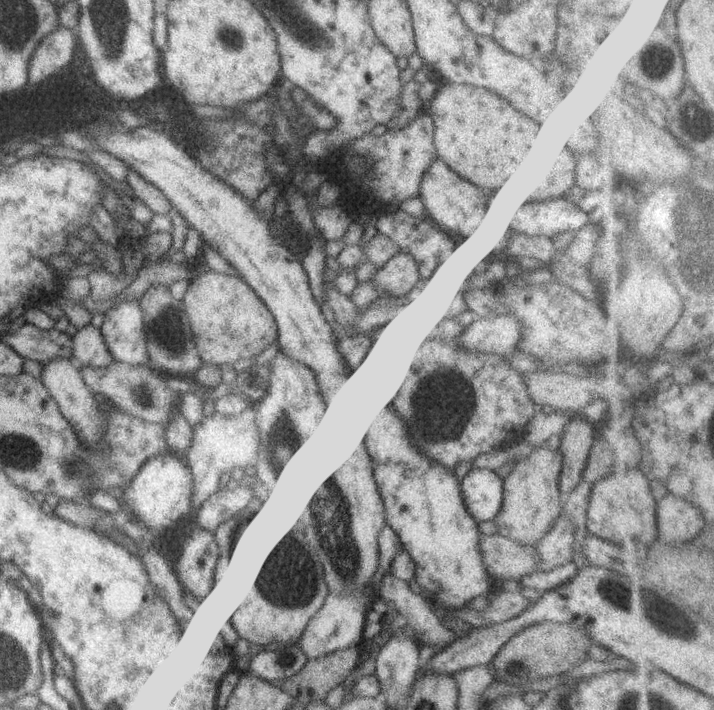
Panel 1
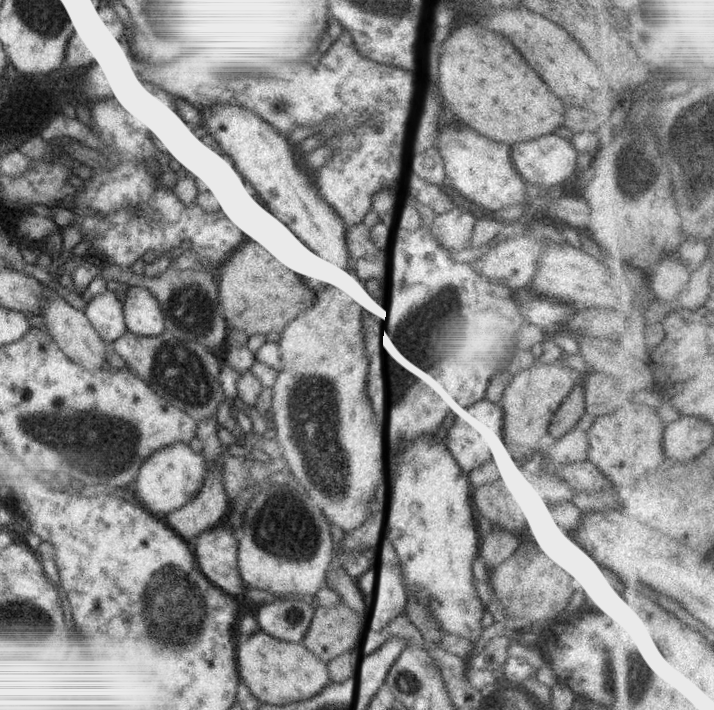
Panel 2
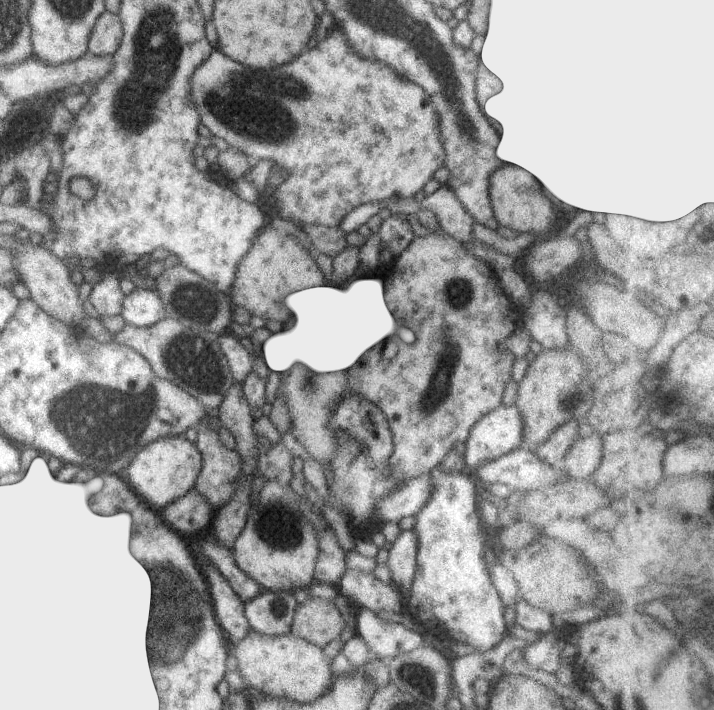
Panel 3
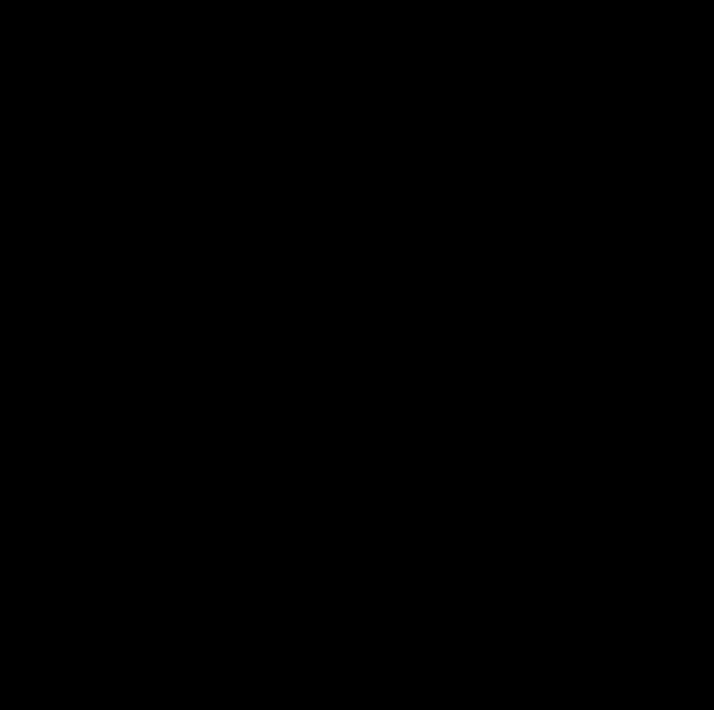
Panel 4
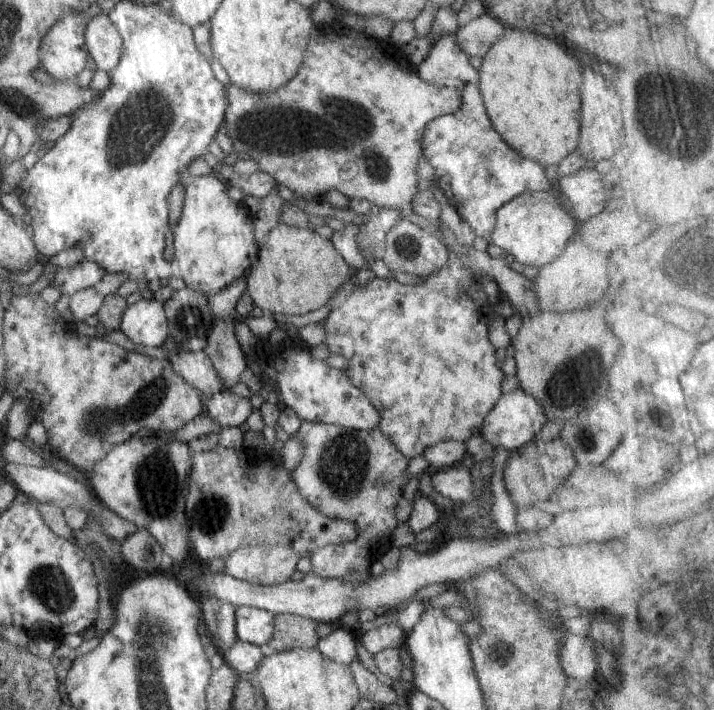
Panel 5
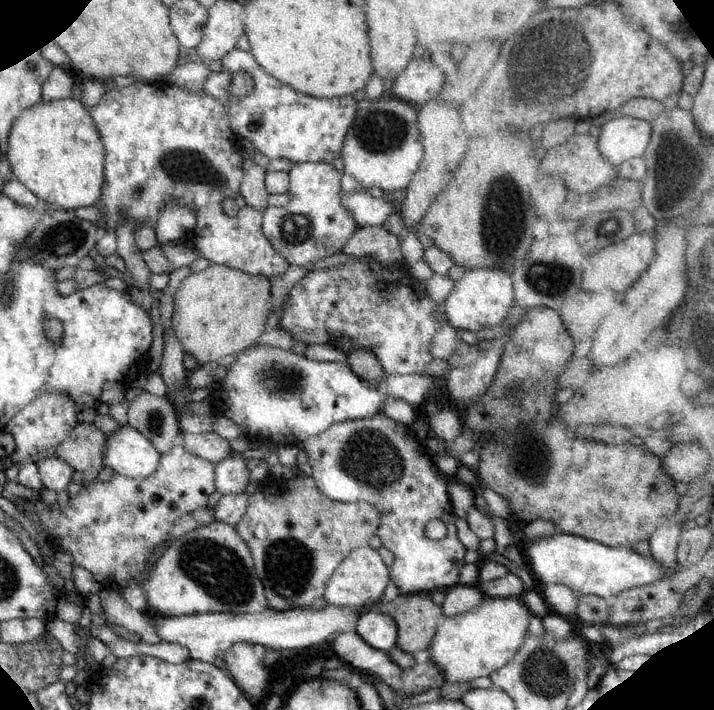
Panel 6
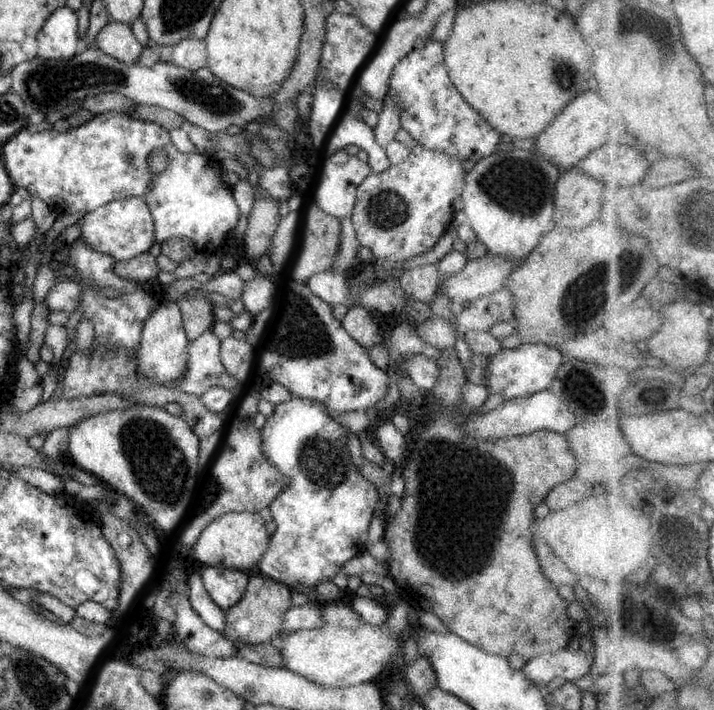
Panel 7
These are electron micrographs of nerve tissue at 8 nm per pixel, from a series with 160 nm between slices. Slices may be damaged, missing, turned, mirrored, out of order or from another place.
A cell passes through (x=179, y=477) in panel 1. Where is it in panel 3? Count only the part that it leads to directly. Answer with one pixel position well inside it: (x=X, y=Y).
(x=167, y=468)

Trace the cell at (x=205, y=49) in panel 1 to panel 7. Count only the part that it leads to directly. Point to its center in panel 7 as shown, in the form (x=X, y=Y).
(x=252, y=43)

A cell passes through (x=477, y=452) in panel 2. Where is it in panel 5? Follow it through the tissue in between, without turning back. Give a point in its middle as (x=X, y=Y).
(x=514, y=421)

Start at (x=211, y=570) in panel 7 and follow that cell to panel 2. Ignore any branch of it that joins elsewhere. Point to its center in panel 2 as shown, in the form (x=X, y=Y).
(x=288, y=620)

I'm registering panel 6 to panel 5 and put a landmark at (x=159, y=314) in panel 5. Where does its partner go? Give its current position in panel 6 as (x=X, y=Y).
(x=125, y=427)

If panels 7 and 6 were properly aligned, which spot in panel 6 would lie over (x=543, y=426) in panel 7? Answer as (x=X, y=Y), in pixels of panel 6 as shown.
(x=539, y=319)

